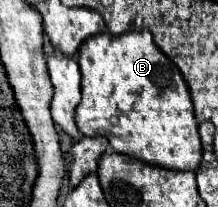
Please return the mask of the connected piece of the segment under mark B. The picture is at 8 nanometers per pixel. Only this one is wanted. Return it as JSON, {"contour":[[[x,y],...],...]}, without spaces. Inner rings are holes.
{"contour":[[[148,30],[126,32],[122,36],[96,34],[82,44],[76,60],[82,72],[82,102],[76,108],[76,124],[84,136],[106,136],[116,152],[164,168],[196,170],[200,166],[202,144],[190,90],[180,70],[160,52]]]}

